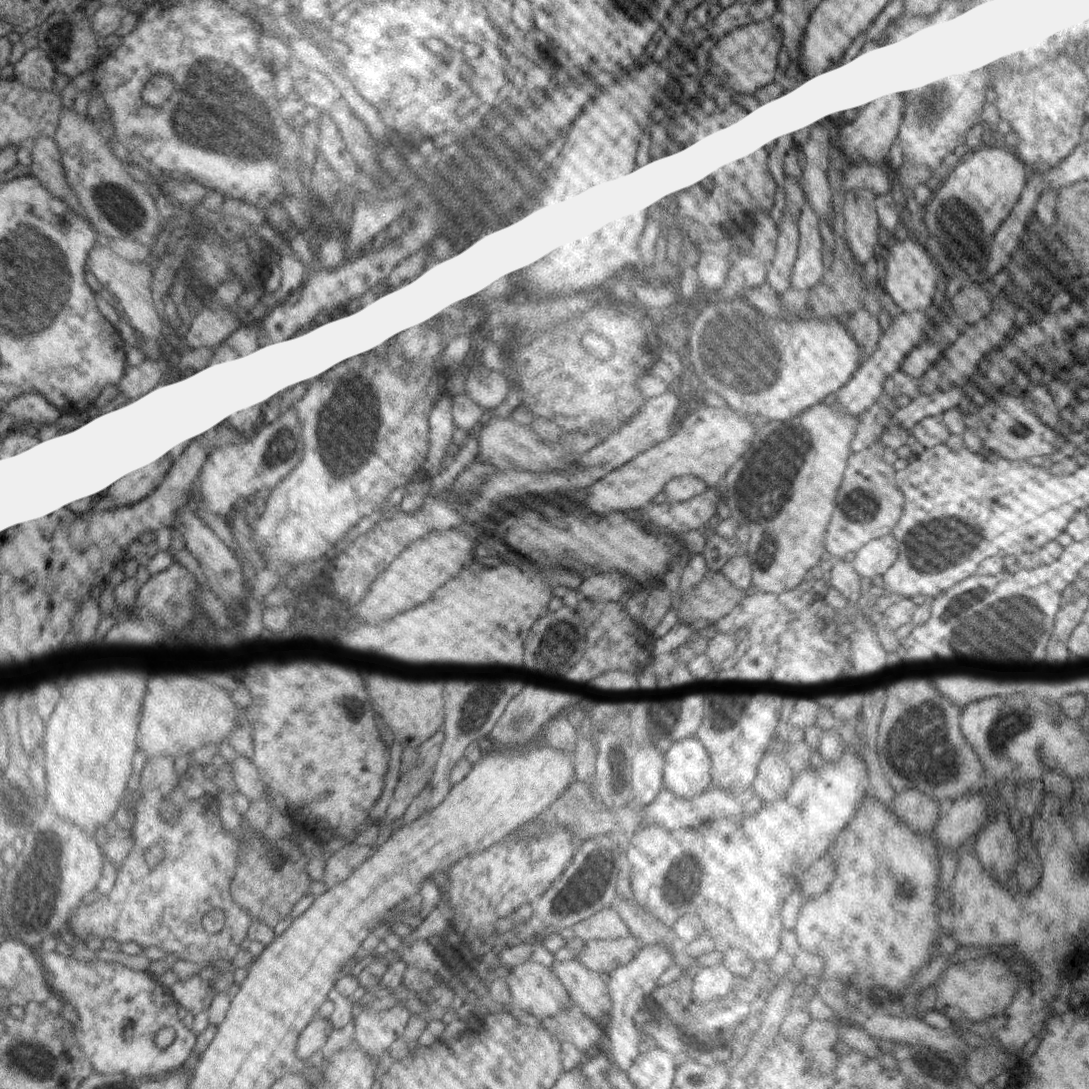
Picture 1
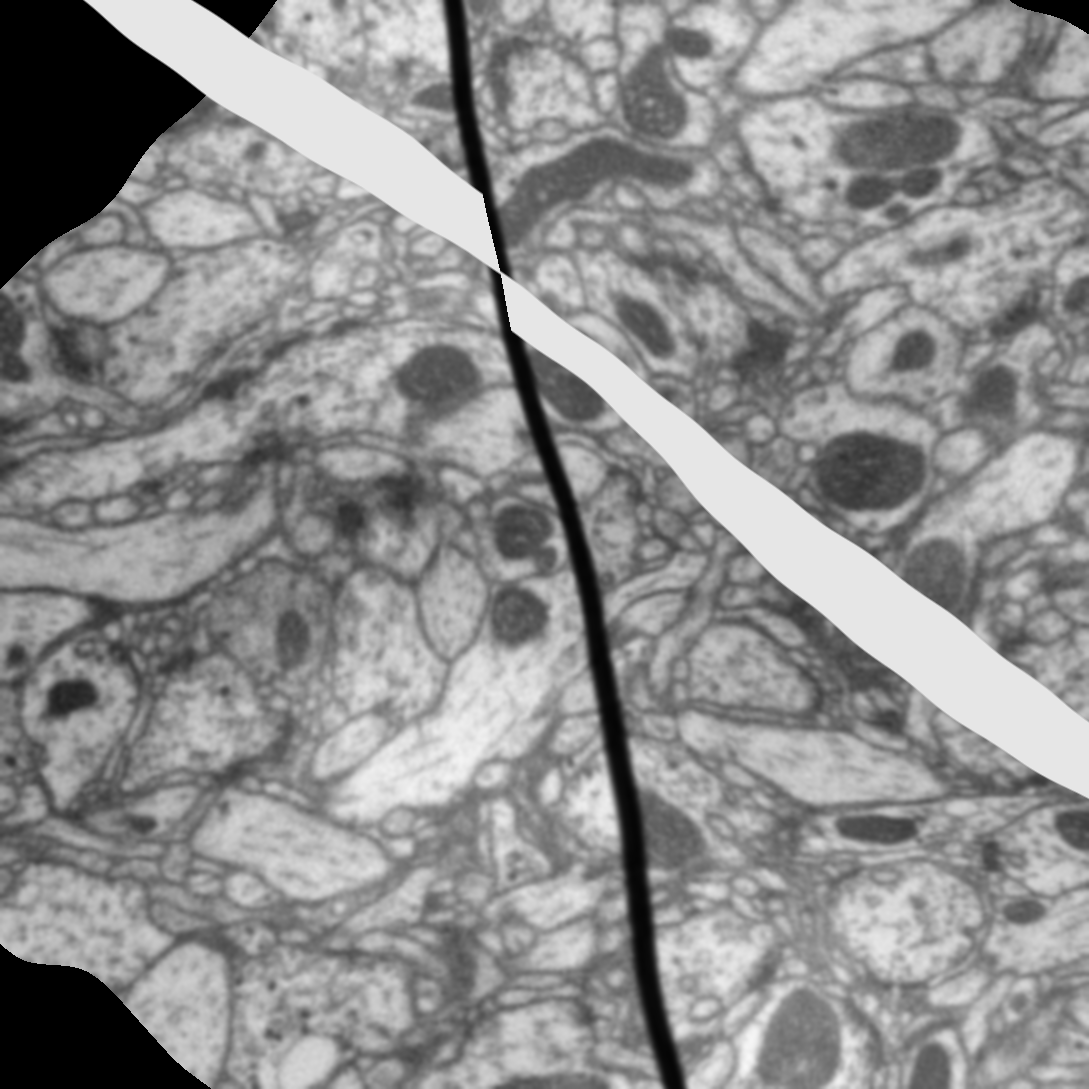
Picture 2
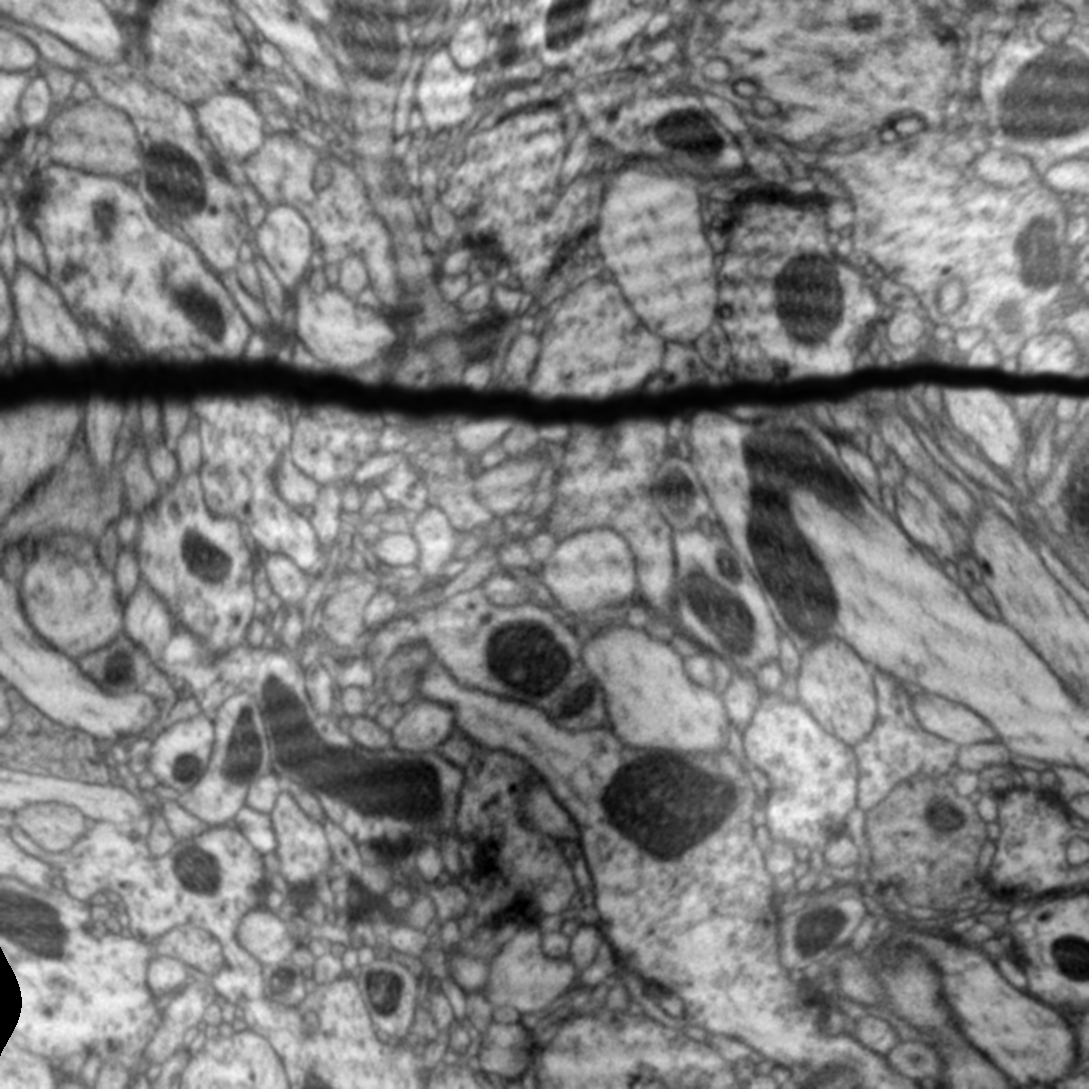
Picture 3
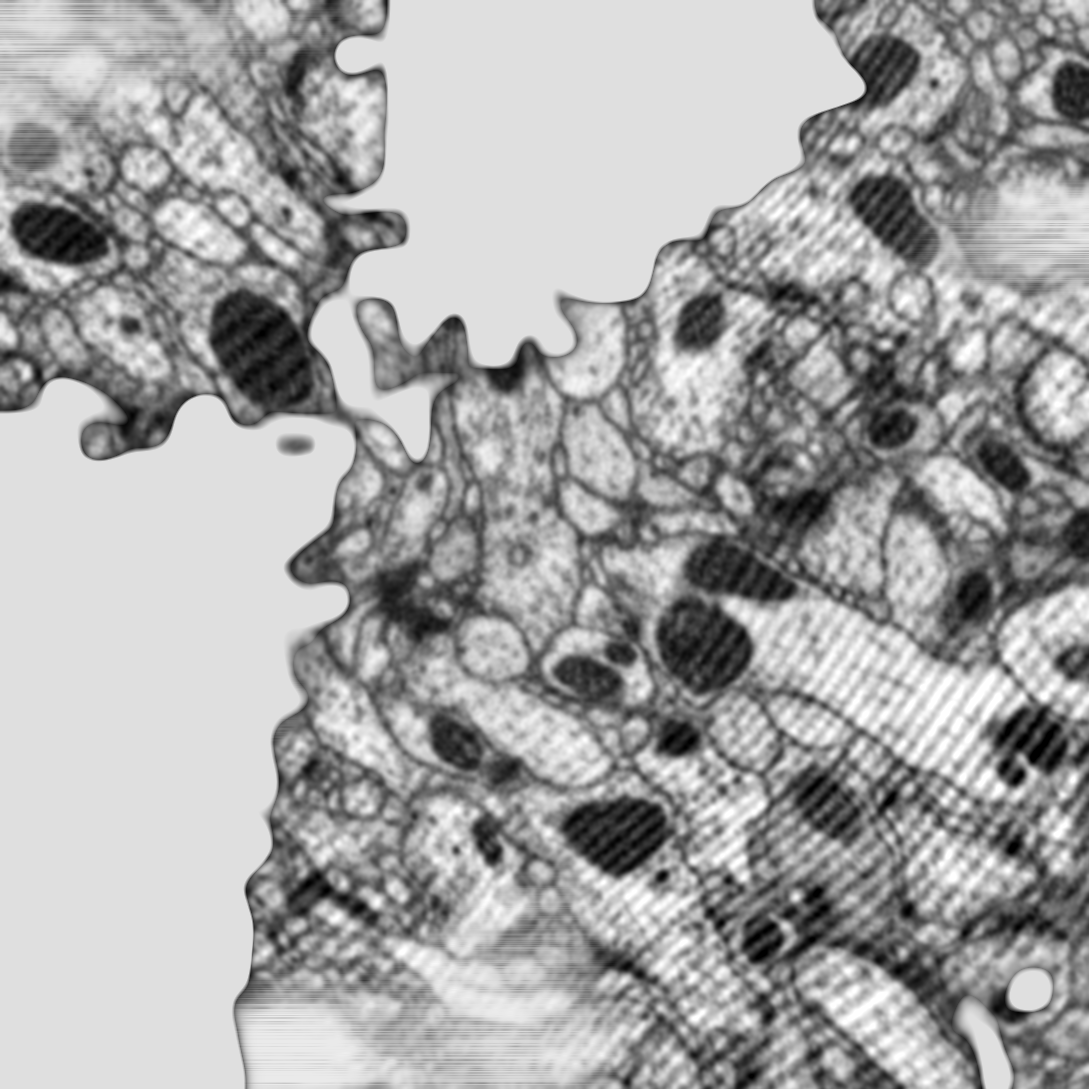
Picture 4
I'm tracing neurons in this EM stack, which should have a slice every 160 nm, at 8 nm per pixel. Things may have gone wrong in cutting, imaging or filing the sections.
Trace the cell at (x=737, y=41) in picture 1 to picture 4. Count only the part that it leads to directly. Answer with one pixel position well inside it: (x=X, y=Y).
(x=256, y=0)

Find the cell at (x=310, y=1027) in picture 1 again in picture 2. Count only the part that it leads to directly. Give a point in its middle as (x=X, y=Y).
(x=111, y=510)

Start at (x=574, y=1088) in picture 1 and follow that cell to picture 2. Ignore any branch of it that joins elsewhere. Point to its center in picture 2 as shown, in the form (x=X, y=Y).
(x=185, y=217)

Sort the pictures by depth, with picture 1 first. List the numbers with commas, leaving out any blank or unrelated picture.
1, 2, 3, 4

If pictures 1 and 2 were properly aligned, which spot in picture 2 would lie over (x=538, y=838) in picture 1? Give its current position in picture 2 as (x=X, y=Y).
(x=455, y=362)

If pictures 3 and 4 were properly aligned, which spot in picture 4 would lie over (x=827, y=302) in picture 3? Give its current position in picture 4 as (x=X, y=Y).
(x=716, y=333)

